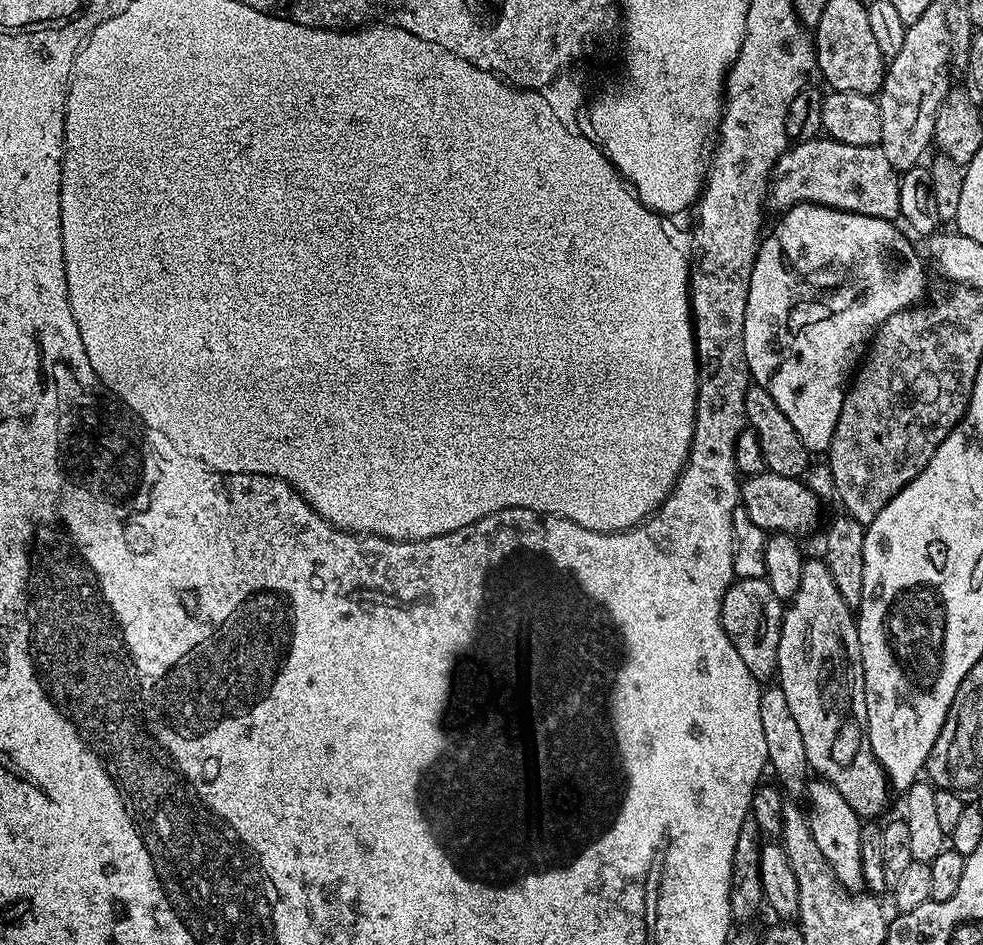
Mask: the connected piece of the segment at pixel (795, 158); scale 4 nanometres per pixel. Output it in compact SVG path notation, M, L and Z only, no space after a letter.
M804 138L776 159L770 176L770 187L766 192L767 203L779 214L801 206L823 206L838 212L854 212L858 216L876 216L881 220L895 221L900 214L900 186L894 169L886 162L884 151L878 146L862 148L850 146L831 138L816 140Z

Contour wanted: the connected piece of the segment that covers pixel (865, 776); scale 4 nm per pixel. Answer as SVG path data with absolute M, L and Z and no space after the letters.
M805 559L800 570L800 581L796 592L792 593L783 609L780 617L780 637L778 638L778 648L776 650L775 671L779 674L778 685L786 696L786 703L790 708L790 713L794 716L794 722L797 724L797 732L801 734L802 746L805 748L805 758L807 763L818 771L823 779L828 780L850 802L857 816L867 818L880 808L880 803L884 800L884 784L886 788L886 777L876 762L876 756L872 753L872 748L868 745L868 729L864 722L864 675L862 674L862 658L860 657L860 643L858 642L858 630L856 629L856 617L853 609L838 594L838 586L834 586L834 578L830 578L830 570L823 559L816 560Z

